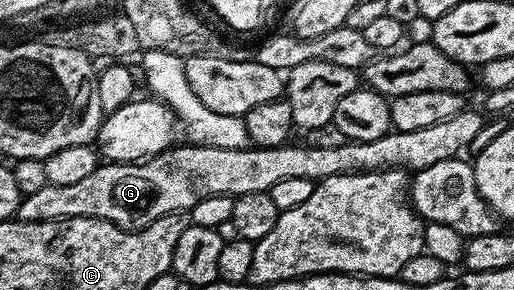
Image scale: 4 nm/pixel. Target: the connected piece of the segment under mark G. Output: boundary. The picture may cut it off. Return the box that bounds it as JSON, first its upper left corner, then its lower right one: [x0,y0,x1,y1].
[16,108,485,230]

